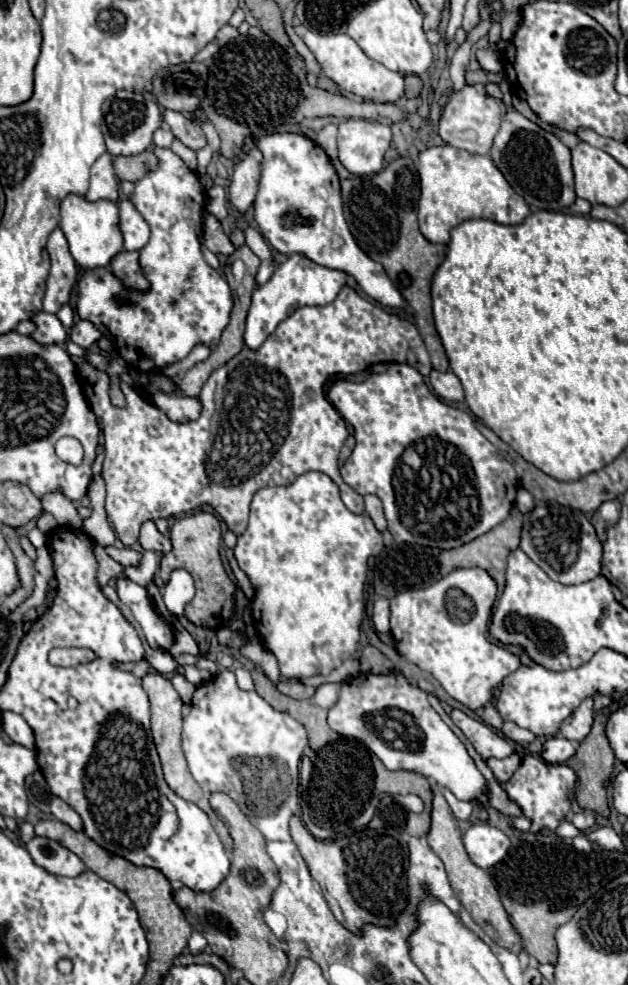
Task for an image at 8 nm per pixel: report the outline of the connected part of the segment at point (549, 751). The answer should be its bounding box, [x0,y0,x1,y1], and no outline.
[542,737,576,763]

